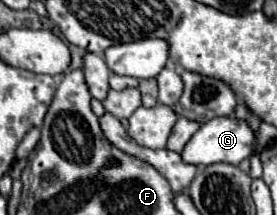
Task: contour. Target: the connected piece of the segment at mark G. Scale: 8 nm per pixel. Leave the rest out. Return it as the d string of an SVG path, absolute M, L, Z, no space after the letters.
M211 118L199 126L199 130L185 144L181 158L185 164L193 166L211 166L217 162L227 162L237 166L241 160L249 158L253 150L253 132L245 120L237 118Z

